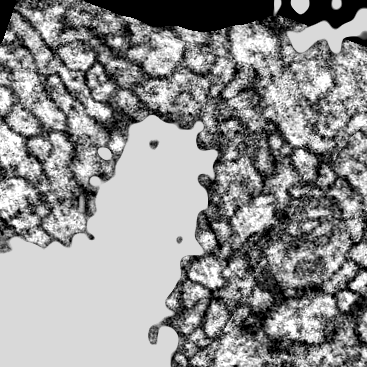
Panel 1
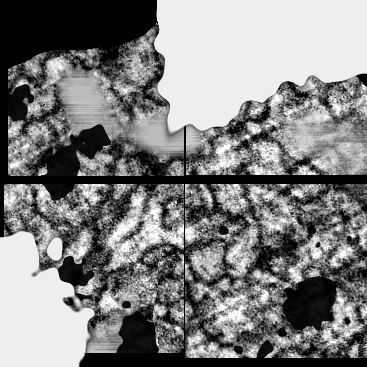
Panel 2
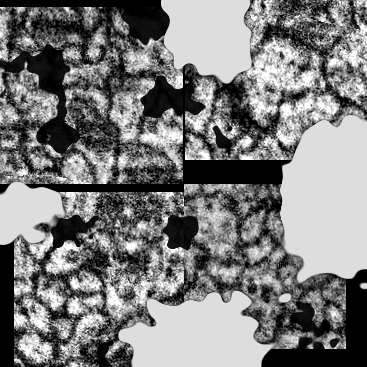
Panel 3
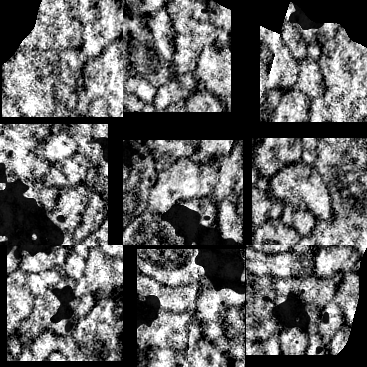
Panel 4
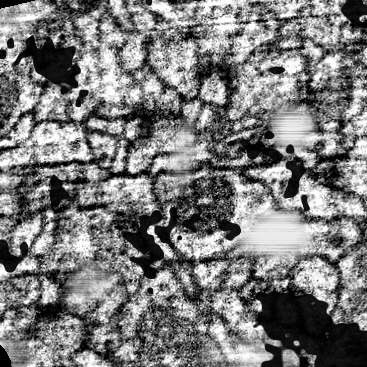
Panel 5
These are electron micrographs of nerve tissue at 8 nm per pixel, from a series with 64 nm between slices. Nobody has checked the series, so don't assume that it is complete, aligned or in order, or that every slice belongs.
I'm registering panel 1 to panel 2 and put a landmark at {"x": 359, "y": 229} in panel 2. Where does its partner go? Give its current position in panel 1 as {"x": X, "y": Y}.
{"x": 294, "y": 142}

